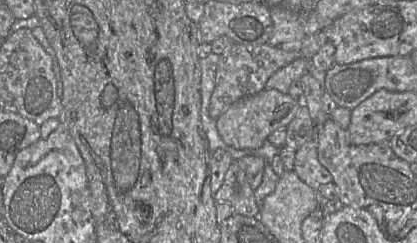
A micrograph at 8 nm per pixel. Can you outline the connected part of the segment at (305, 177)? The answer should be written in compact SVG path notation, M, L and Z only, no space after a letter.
M311 139L297 151L294 172L316 192L324 185L333 182L331 173L318 160L318 142Z

